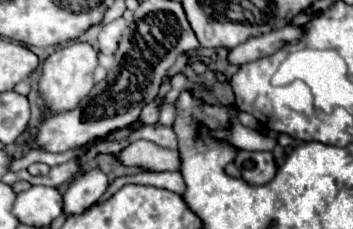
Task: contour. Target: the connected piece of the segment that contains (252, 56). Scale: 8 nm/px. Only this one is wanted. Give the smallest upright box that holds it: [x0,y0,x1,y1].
[230,26,304,66]

